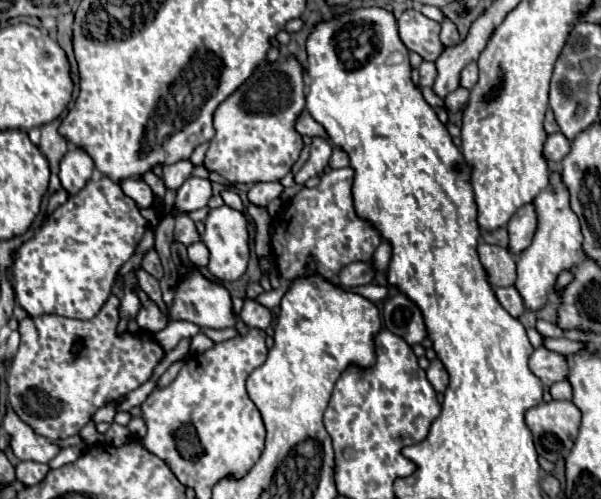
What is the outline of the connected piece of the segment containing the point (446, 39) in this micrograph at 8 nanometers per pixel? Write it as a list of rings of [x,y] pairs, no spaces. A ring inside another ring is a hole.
[[[444,20],[442,22],[442,32],[440,32],[440,40],[444,46],[454,46],[460,42],[460,36],[458,36],[458,30],[456,26],[450,22],[450,20]]]

